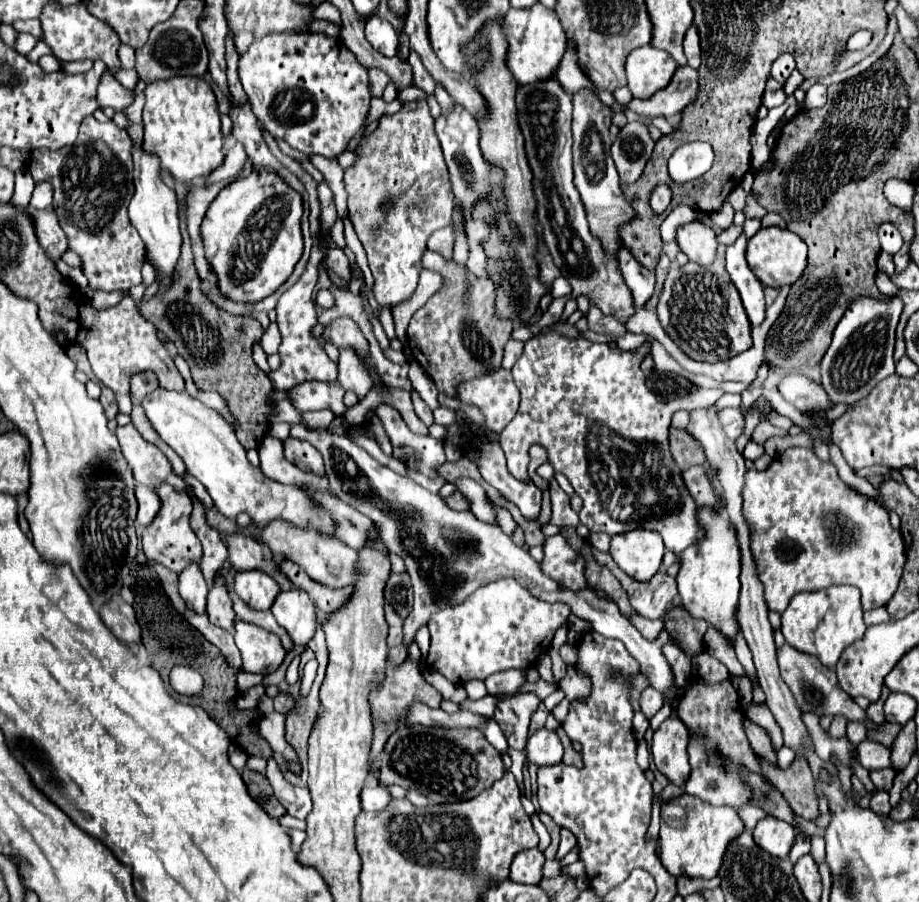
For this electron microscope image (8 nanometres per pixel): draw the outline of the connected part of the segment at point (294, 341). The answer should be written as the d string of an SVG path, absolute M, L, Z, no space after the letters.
M327 181L319 183L317 187L319 193L319 205L321 205L321 227L319 227L319 237L313 243L311 249L311 257L305 265L303 275L297 279L297 283L287 289L279 301L277 301L277 325L281 331L281 347L279 347L279 357L281 357L281 365L279 369L271 371L269 377L273 381L273 389L275 391L289 391L305 381L336 381L338 377L338 366L335 361L331 361L325 353L325 349L317 343L317 339L313 337L313 327L317 325L317 311L315 311L315 303L313 303L313 287L317 283L317 271L319 271L319 263L325 257L325 251L329 247L327 243L327 235L331 233L335 221L337 221L337 211L335 211L335 201L333 201L333 193L327 185Z

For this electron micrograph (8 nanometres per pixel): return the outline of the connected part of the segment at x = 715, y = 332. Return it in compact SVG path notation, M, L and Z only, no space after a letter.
M719 245L713 265L701 267L687 263L683 267L673 265L663 283L663 291L657 303L657 315L667 335L695 361L717 363L731 359L751 347L751 327L745 315L741 297L729 273L725 271L725 247Z

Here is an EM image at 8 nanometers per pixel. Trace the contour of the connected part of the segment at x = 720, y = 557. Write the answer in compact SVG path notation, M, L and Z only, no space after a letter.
M699 507L699 523L705 531L705 539L701 539L701 543L693 543L693 547L687 547L679 555L679 597L691 617L705 619L725 637L733 639L739 631L735 609L741 589L741 547L737 543L737 531L733 531L733 525L729 523L729 519L725 519L725 513L715 507Z

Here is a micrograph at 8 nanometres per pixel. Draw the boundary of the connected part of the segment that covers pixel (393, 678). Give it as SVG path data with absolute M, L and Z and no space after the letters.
M413 643L411 645L411 651L409 651L409 657L403 661L403 665L397 665L397 667L389 667L389 659L385 661L385 679L373 689L373 695L369 697L369 703L371 703L371 711L373 711L373 747L371 747L371 759L375 765L379 763L379 753L383 749L383 743L389 739L389 733L393 733L393 729L397 727L397 723L403 719L407 707L413 703L413 701L421 701L421 703L427 703L429 707L439 707L441 703L441 693L429 685L425 681L425 677L421 675L421 669L419 669L419 647Z

